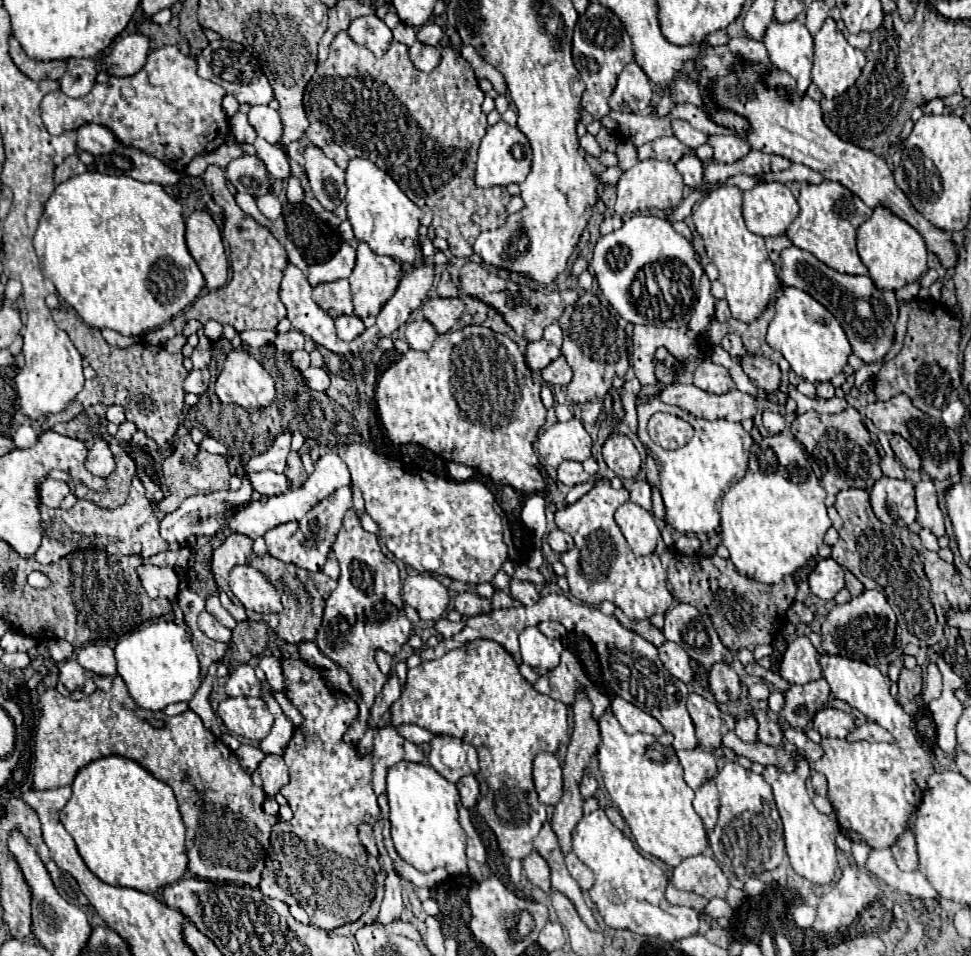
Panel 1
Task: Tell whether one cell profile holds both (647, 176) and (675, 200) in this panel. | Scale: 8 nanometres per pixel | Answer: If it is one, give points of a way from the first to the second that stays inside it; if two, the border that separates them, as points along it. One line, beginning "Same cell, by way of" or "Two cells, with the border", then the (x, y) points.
Same cell, by way of (650, 175)

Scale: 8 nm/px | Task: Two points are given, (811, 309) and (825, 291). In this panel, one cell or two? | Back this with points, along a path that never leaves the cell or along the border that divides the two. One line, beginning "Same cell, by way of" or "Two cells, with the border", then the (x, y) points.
Two cells, with the border (786, 287), (793, 287), (794, 289), (806, 292), (811, 298), (817, 300), (819, 304), (822, 304), (831, 312), (845, 331), (852, 348), (852, 353)

